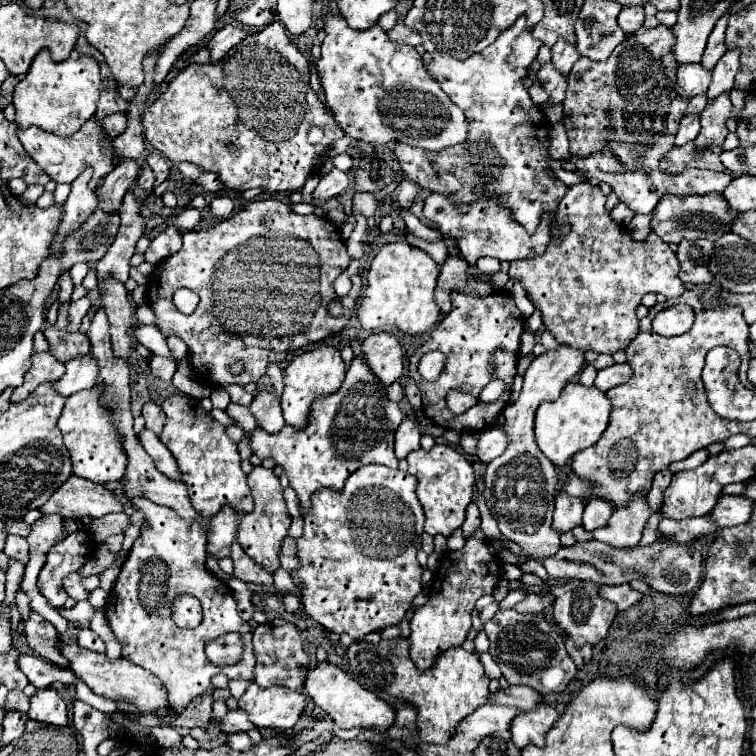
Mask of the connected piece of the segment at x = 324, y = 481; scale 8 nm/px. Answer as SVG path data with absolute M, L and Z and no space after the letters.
M356 357L352 361L350 369L346 371L346 381L342 383L340 391L314 401L312 413L310 413L310 423L308 423L306 429L294 431L292 427L286 425L280 433L274 433L274 435L264 433L258 427L254 431L246 429L246 433L250 433L252 453L258 455L260 459L272 459L276 465L280 465L284 469L286 477L288 477L290 487L296 491L300 509L310 511L310 495L314 491L318 491L318 489L342 491L348 475L354 473L356 469L364 467L364 465L378 463L378 465L386 465L390 469L396 469L398 459L394 455L394 433L396 433L398 425L402 423L402 419L404 419L404 415L402 415L398 403L388 401L386 387L372 375L368 365L360 357Z

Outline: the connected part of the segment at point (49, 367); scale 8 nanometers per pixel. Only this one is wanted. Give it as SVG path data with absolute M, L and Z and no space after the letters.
M34 353L32 355L32 367L24 375L24 383L20 387L16 387L12 397L10 397L12 403L24 401L42 383L58 381L64 375L64 371L66 371L64 365L60 361L56 361L50 353Z

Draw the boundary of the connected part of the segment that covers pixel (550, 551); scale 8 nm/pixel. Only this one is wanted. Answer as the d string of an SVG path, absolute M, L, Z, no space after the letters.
M560 345L556 351L546 351L544 355L536 357L528 371L524 373L524 387L520 391L520 397L514 405L506 407L504 409L504 417L506 417L506 423L504 423L504 431L508 433L508 447L506 451L490 461L486 465L486 473L484 473L484 497L486 497L486 505L492 513L492 517L498 521L498 527L502 531L504 537L508 537L510 541L516 541L522 545L524 553L530 553L532 557L536 559L544 559L544 557L550 557L554 555L562 545L560 545L560 535L550 527L552 523L552 513L554 513L554 501L556 501L556 489L558 489L558 473L556 473L556 467L552 463L548 463L548 459L544 457L544 453L540 453L536 441L534 441L534 413L538 409L540 403L544 401L556 401L562 387L576 375L584 369L584 353L576 351L576 349L570 349L566 345Z

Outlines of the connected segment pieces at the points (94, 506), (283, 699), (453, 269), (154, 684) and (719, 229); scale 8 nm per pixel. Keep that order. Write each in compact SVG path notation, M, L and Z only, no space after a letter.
M72 475L48 503L40 507L42 515L60 515L62 519L82 519L82 517L104 517L106 513L122 511L122 503L104 485L86 481Z
M256 683L248 687L248 691L238 699L238 707L248 713L248 719L260 727L278 727L288 731L300 719L300 713L306 705L306 699L298 691L290 691L284 687L268 687L262 689Z
M448 255L446 263L442 265L438 287L436 287L436 303L444 315L450 311L450 297L448 297L450 291L472 293L478 297L486 297L492 293L490 283L482 283L468 277L468 267L470 265L462 257L454 257L454 255Z
M76 643L60 645L60 649L62 649L62 655L70 661L70 667L72 667L74 675L78 679L82 679L96 695L102 695L102 697L112 699L112 701L128 701L144 713L164 711L166 715L176 715L172 711L172 707L168 705L168 693L166 693L162 681L156 675L148 673L146 669L134 665L132 661L126 661L126 659L110 661L104 653L94 653L94 651L82 649Z
M718 193L708 195L688 195L688 197L676 197L676 195L664 195L664 199L656 205L652 211L652 231L666 243L680 243L682 239L696 241L696 239L710 239L716 241L724 233L732 231L732 223L736 221L738 211L732 211L728 201Z

